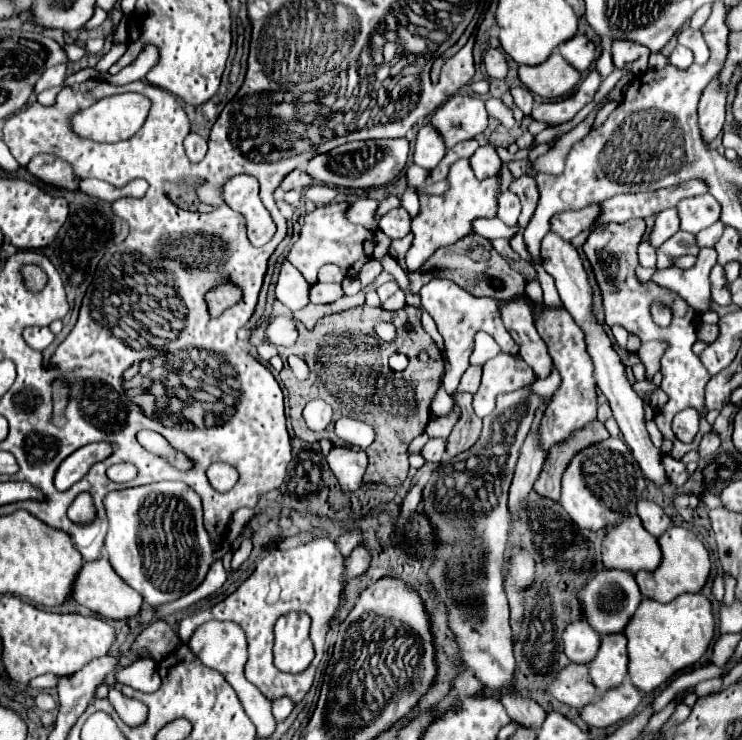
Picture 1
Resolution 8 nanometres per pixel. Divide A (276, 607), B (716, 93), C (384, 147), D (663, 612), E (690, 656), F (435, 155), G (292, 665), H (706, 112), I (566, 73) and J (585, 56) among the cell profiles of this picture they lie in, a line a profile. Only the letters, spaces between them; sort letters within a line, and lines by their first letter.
A
B H
C
D E
F
G
I
J

